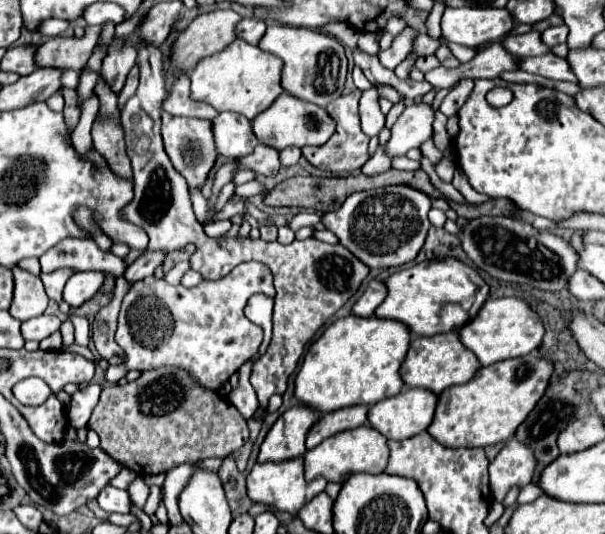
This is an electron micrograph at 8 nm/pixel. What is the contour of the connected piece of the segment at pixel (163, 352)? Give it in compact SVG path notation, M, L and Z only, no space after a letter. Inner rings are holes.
M240 263L224 279L202 281L192 289L182 285L172 287L156 277L138 281L122 301L116 331L116 343L128 359L124 365L108 367L106 381L118 383L128 369L144 371L162 365L180 365L200 385L218 391L260 349L262 329L244 315L248 297L256 293L274 297L272 273L262 263Z

